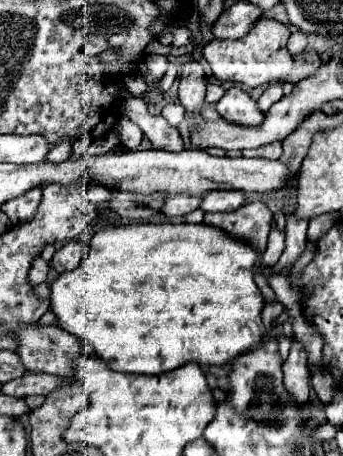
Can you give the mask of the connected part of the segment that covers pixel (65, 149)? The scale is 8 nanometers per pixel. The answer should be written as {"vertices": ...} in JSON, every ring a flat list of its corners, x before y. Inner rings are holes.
{"vertices":[[66,137,66,141,60,141,60,143,56,143,56,147,52,147,46,161,66,161,72,155,72,147,74,147,74,141,70,141]]}

